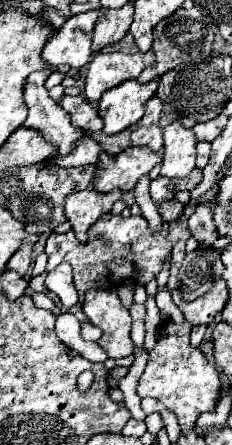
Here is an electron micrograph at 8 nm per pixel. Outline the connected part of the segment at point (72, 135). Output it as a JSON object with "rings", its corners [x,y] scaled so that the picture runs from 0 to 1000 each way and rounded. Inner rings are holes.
{"rings":[[[151,160],[125,169],[108,187],[108,231],[125,240],[125,263],[108,285],[159,290],[194,312],[228,317],[254,330],[263,348],[297,348],[315,339],[315,321],[358,308],[358,294],[315,285],[289,254],[211,218],[194,200],[194,178],[211,160]]]}

